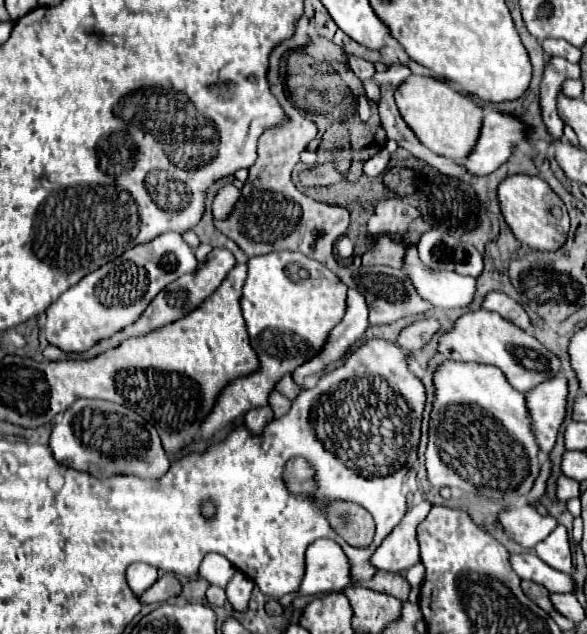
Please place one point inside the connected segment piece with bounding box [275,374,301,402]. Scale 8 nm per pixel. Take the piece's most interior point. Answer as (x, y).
(285, 386)

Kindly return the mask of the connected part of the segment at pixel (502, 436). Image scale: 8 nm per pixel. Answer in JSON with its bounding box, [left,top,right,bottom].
[426,361,540,499]

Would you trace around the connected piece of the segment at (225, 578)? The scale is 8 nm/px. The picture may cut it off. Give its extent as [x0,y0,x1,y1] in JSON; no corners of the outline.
[202,553,234,587]

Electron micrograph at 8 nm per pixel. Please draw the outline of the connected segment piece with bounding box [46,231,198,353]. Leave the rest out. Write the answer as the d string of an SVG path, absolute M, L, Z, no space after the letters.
M168 231L156 239L152 239L146 245L136 245L134 249L128 249L124 255L120 255L118 259L106 263L102 269L96 269L92 273L88 273L86 277L82 277L74 287L70 287L66 293L60 295L58 301L54 301L48 311L46 311L46 339L50 345L66 351L66 353L82 353L92 349L98 341L102 339L110 339L114 333L122 331L124 327L136 323L140 319L140 315L146 311L148 303L172 281L176 281L178 277L192 273L198 267L198 261L192 253L192 249L186 245L186 241L182 239L182 235Z

